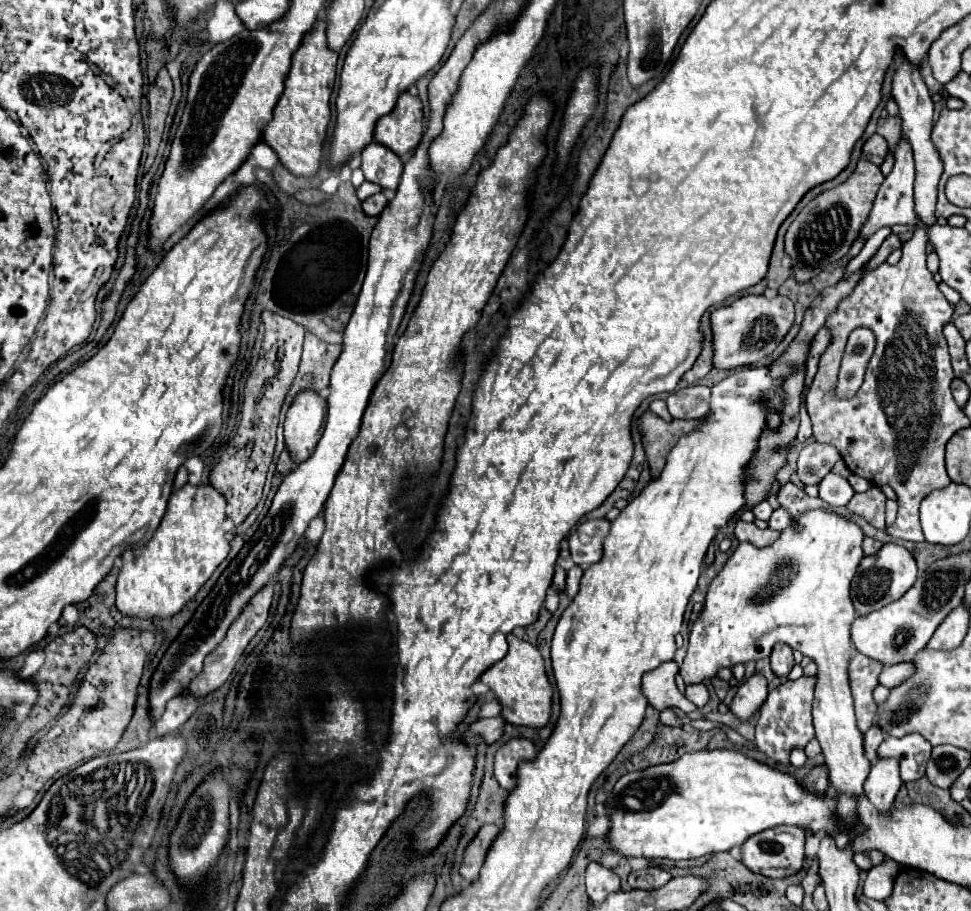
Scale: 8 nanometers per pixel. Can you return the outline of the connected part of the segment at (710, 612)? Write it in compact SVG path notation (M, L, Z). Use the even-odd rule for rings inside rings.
M810 510L792 520L792 526L782 530L780 538L766 548L756 548L748 542L738 544L730 560L724 564L720 574L712 580L706 594L704 610L696 618L690 630L690 644L686 658L680 666L680 676L686 684L704 684L714 678L718 670L732 668L736 664L746 664L750 660L768 658L774 644L788 644L792 650L800 650L804 656L810 656L818 664L818 686L812 704L812 718L816 728L816 740L822 746L824 764L828 770L828 780L832 792L836 792L836 818L844 824L846 832L854 838L860 830L856 820L856 798L864 794L862 784L870 772L870 760L864 754L862 734L856 726L854 704L848 686L848 658L852 654L850 624L854 622L854 608L850 600L850 582L860 564L862 552L862 530L836 514L826 510ZM794 524L800 524L804 530L794 532Z

